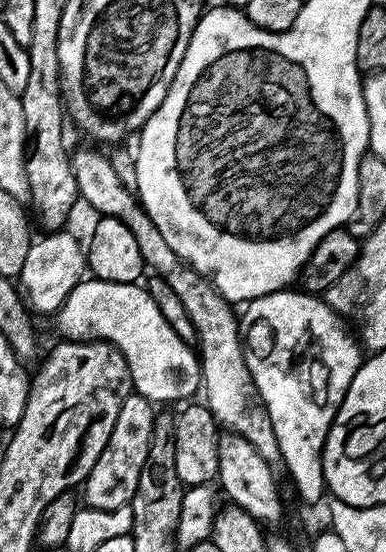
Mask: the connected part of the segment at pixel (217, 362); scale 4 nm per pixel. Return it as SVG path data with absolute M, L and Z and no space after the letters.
M83 147L71 155L73 173L77 177L79 198L88 203L100 216L108 219L120 219L137 237L137 249L141 249L144 264L154 274L160 275L177 293L181 305L185 305L185 313L189 313L189 321L193 321L197 354L201 364L201 391L207 394L206 407L213 413L215 422L224 432L239 435L273 469L283 467L283 454L277 441L277 433L273 429L273 421L267 412L267 406L255 384L255 378L249 373L249 365L243 356L243 336L239 334L240 316L236 308L228 303L225 296L220 295L214 283L199 271L193 270L173 249L169 249L169 241L161 237L157 225L147 216L147 210L133 194L132 188L123 184L119 171L99 151L90 151Z

